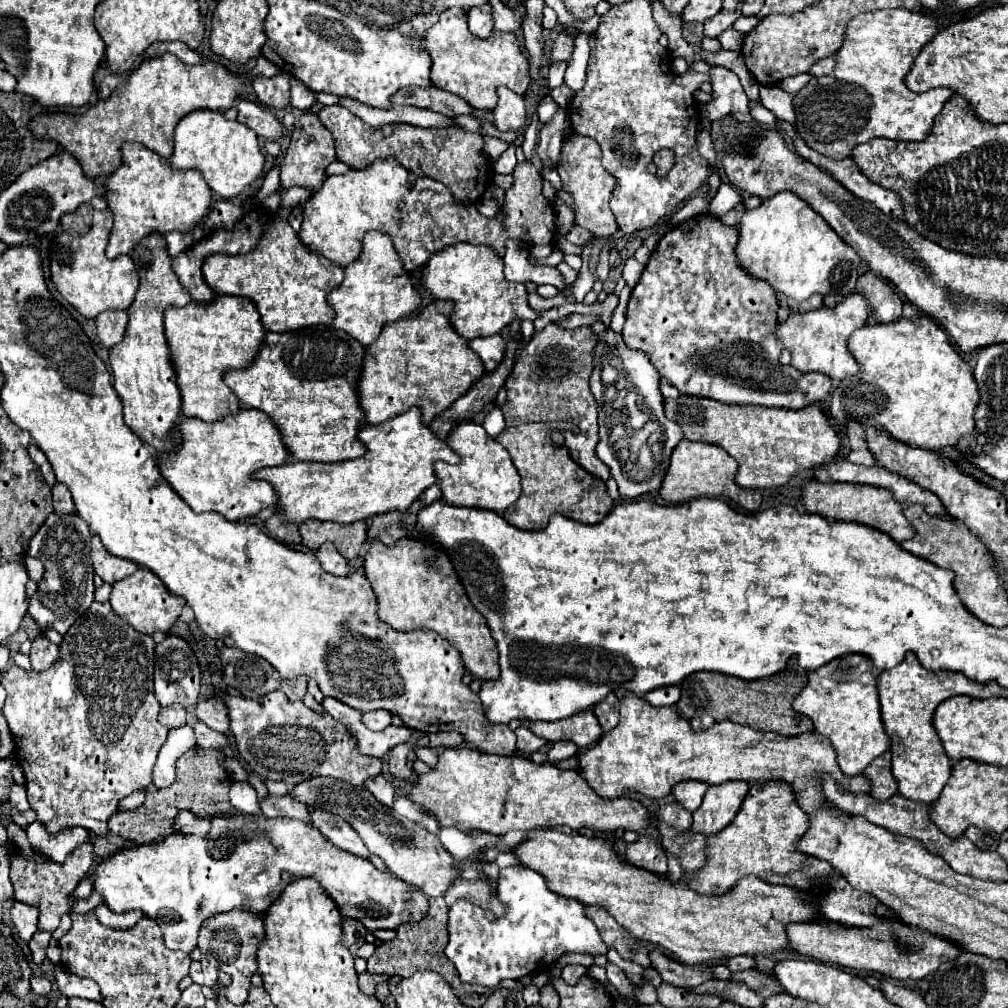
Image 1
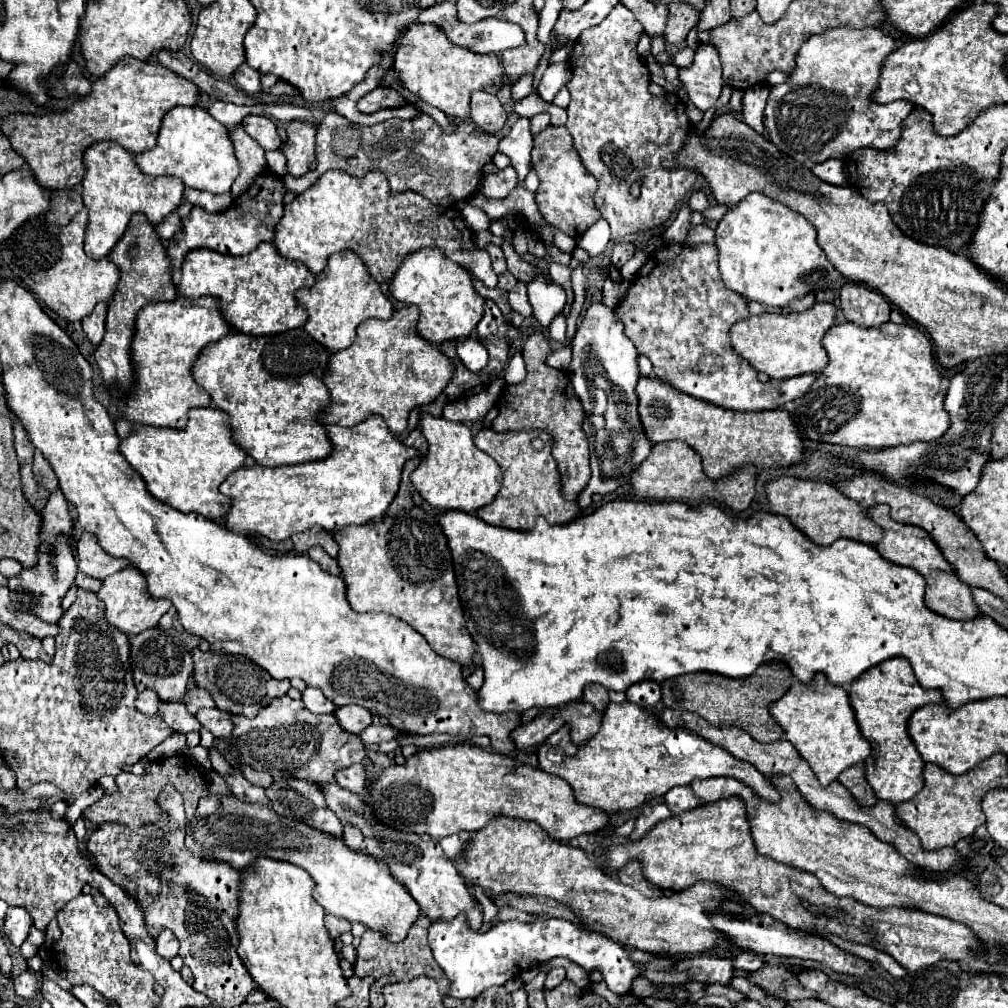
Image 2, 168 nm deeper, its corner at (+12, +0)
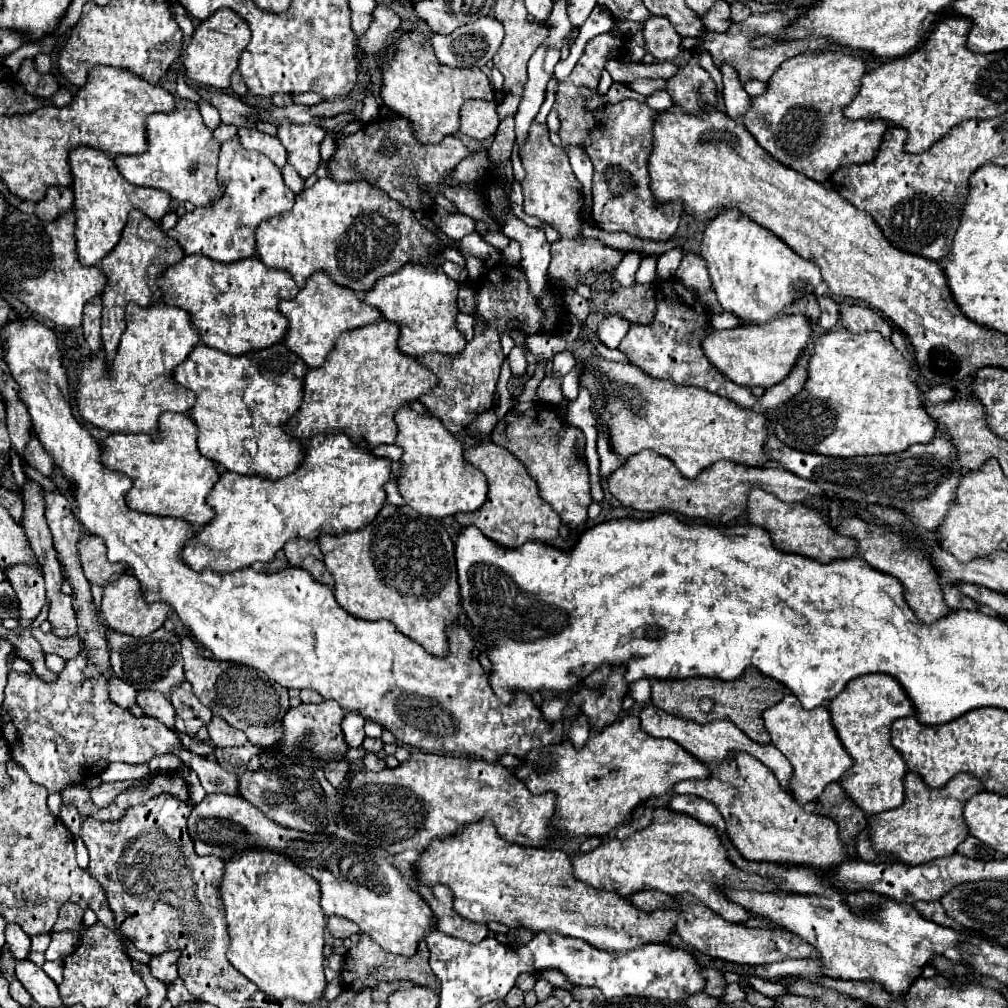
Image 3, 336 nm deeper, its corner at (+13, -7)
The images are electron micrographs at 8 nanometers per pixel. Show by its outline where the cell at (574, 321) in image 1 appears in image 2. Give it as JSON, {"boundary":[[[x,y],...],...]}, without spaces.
{"boundary":[[[440,249],[408,253],[390,279],[388,291],[396,301],[416,305],[420,309],[416,325],[418,335],[434,345],[440,345],[448,339],[468,337],[484,315],[484,299],[474,291],[470,273],[462,265],[450,261]]]}

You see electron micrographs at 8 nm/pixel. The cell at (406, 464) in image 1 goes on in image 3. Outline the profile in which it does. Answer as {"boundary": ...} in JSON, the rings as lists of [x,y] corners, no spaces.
{"boundary":[[[319,434],[305,442],[305,460],[303,464],[289,476],[271,482],[259,476],[243,476],[235,472],[223,472],[219,482],[209,492],[209,506],[217,512],[215,518],[185,546],[183,560],[193,570],[217,570],[217,572],[233,572],[253,562],[271,562],[275,554],[285,546],[291,538],[307,538],[313,540],[321,534],[341,534],[355,532],[365,528],[375,520],[377,512],[387,500],[385,484],[391,478],[391,460],[379,458],[373,454],[369,442],[353,442],[351,436],[345,434]]]}

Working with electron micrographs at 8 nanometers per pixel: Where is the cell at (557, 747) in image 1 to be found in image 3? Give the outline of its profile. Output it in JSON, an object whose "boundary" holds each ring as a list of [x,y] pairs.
{"boundary":[[[579,716],[577,720],[573,720],[567,738],[571,740],[571,744],[573,744],[575,748],[583,748],[583,744],[585,744],[587,738],[589,738],[589,724],[587,724],[587,718],[585,718],[585,716]]]}

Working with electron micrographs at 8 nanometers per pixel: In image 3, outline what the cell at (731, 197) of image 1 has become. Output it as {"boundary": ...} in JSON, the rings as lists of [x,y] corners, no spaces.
{"boundary":[[[673,248],[661,255],[657,261],[656,276],[667,279],[674,277],[682,257],[683,250],[681,248]]]}

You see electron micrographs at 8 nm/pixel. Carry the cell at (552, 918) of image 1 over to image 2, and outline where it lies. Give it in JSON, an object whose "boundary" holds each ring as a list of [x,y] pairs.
{"boundary":[[[456,917],[450,923],[432,923],[428,929],[428,943],[436,963],[450,979],[448,995],[456,999],[474,999],[494,985],[504,985],[520,971],[546,963],[554,957],[564,957],[588,973],[600,971],[608,989],[618,995],[628,993],[632,989],[632,981],[642,975],[642,965],[634,963],[618,943],[602,937],[600,933],[584,931],[566,919],[538,919],[534,923],[504,921],[496,923],[486,933],[474,933],[466,925],[466,919]]]}

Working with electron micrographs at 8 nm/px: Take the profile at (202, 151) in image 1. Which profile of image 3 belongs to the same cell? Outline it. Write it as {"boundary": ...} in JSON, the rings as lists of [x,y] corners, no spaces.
{"boundary":[[[197,108],[159,112],[147,118],[147,152],[139,156],[117,156],[115,164],[121,176],[137,186],[159,188],[171,194],[179,202],[191,202],[193,206],[205,206],[209,200],[217,200],[221,184],[217,184],[217,156],[221,144],[213,138],[213,130],[203,124]]]}

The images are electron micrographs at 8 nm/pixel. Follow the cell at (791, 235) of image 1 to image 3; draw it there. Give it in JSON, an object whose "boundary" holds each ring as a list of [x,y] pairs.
{"boundary":[[[737,208],[721,212],[717,218],[713,218],[707,224],[703,244],[701,244],[701,256],[707,260],[711,286],[723,310],[733,312],[735,316],[755,324],[765,324],[767,320],[775,318],[787,304],[813,294],[817,284],[823,282],[821,270],[817,270],[817,264],[805,258],[799,258],[797,252],[793,252],[779,236],[773,236],[767,228],[761,228],[761,224],[749,220],[749,216],[745,216],[743,212],[737,212]]]}

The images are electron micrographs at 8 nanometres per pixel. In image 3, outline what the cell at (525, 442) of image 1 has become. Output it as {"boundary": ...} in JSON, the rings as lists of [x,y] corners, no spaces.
{"boundary":[[[479,442],[465,450],[465,458],[485,472],[489,482],[487,502],[469,514],[457,514],[457,522],[465,526],[477,526],[487,538],[495,540],[501,546],[517,548],[529,540],[543,540],[549,542],[557,538],[557,530],[561,526],[561,518],[553,508],[541,500],[537,482],[527,474],[527,468],[517,460],[509,450],[493,444],[493,442]]]}

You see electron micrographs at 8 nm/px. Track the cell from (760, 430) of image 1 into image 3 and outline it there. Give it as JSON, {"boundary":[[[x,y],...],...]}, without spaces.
{"boundary":[[[583,358],[579,362],[587,368],[581,376],[581,384],[591,392],[593,414],[609,424],[611,446],[619,456],[629,458],[641,450],[655,450],[669,456],[687,478],[699,476],[719,460],[749,466],[763,466],[767,462],[763,450],[769,438],[765,414],[745,410],[701,388],[649,378],[633,364],[593,358]]]}

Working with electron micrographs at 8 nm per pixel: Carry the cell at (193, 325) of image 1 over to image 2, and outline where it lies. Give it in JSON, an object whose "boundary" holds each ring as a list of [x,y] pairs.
{"boundary":[[[176,297],[174,301],[150,303],[140,309],[130,345],[134,363],[132,391],[124,397],[116,391],[110,393],[110,401],[118,407],[118,415],[132,423],[182,429],[186,425],[188,409],[212,405],[210,395],[192,379],[192,361],[208,343],[222,339],[228,331],[230,327],[224,323],[214,297]]]}

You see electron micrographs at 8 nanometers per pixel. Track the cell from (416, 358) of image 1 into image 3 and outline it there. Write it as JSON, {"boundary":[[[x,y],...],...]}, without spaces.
{"boundary":[[[381,320],[379,324],[369,324],[363,328],[355,328],[343,332],[337,340],[335,350],[329,354],[327,362],[319,368],[311,368],[305,376],[305,396],[299,412],[285,424],[287,434],[297,436],[301,440],[317,436],[317,434],[349,434],[353,440],[367,440],[371,446],[393,444],[397,436],[395,412],[401,406],[409,406],[413,400],[419,400],[425,392],[433,390],[437,384],[437,376],[429,372],[429,368],[421,368],[417,358],[405,356],[397,348],[399,328],[391,320]]]}

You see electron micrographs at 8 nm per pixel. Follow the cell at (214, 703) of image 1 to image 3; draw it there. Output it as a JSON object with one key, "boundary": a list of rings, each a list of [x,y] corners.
{"boundary":[[[215,716],[209,724],[207,724],[207,732],[209,732],[209,738],[213,742],[215,748],[227,748],[227,746],[243,746],[247,742],[247,736],[229,726],[225,720],[221,720],[219,716]]]}

